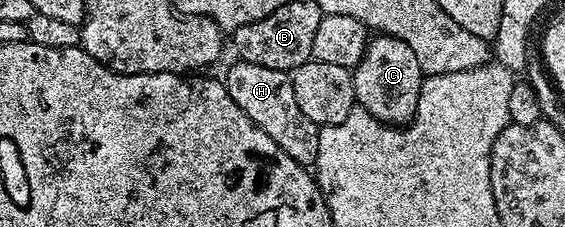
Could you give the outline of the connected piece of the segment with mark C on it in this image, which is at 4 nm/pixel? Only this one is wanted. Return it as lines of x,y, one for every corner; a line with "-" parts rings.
377,35
370,40
365,57
352,70
356,104
386,125
404,127
417,116
423,74
415,51
403,39

